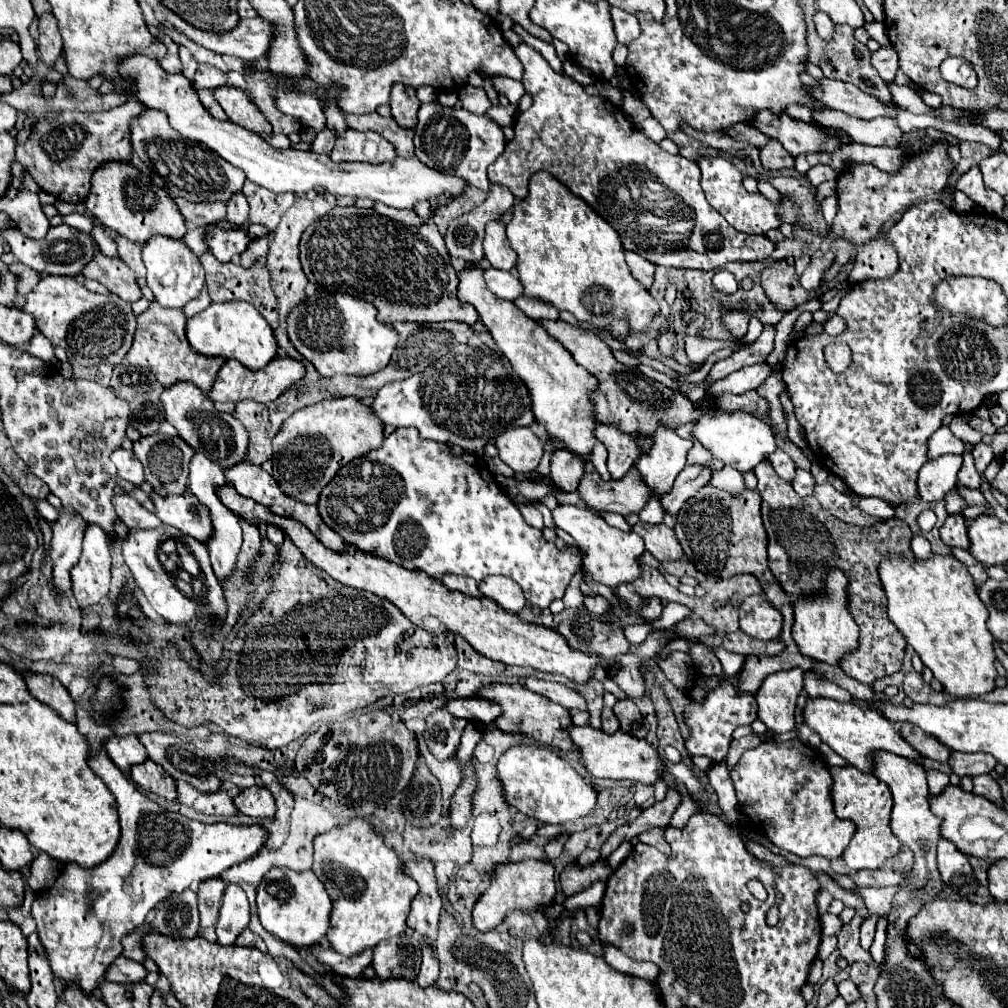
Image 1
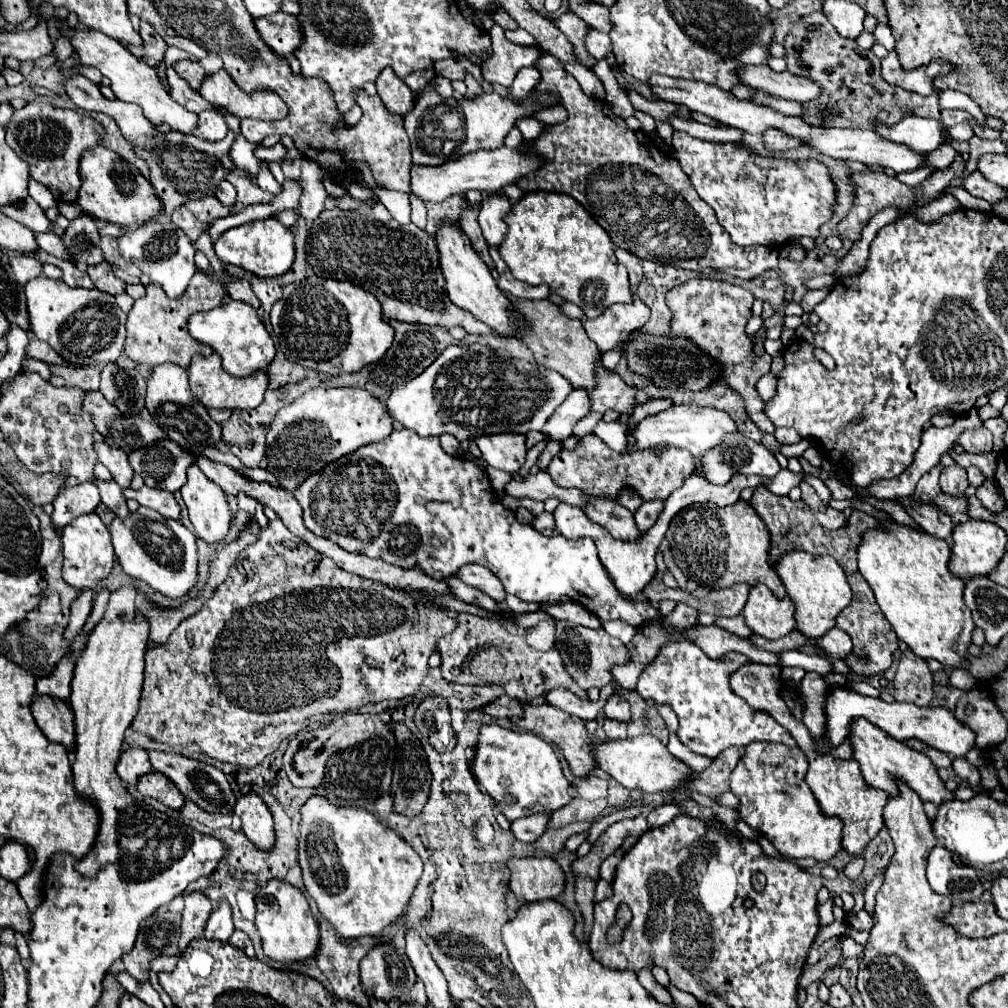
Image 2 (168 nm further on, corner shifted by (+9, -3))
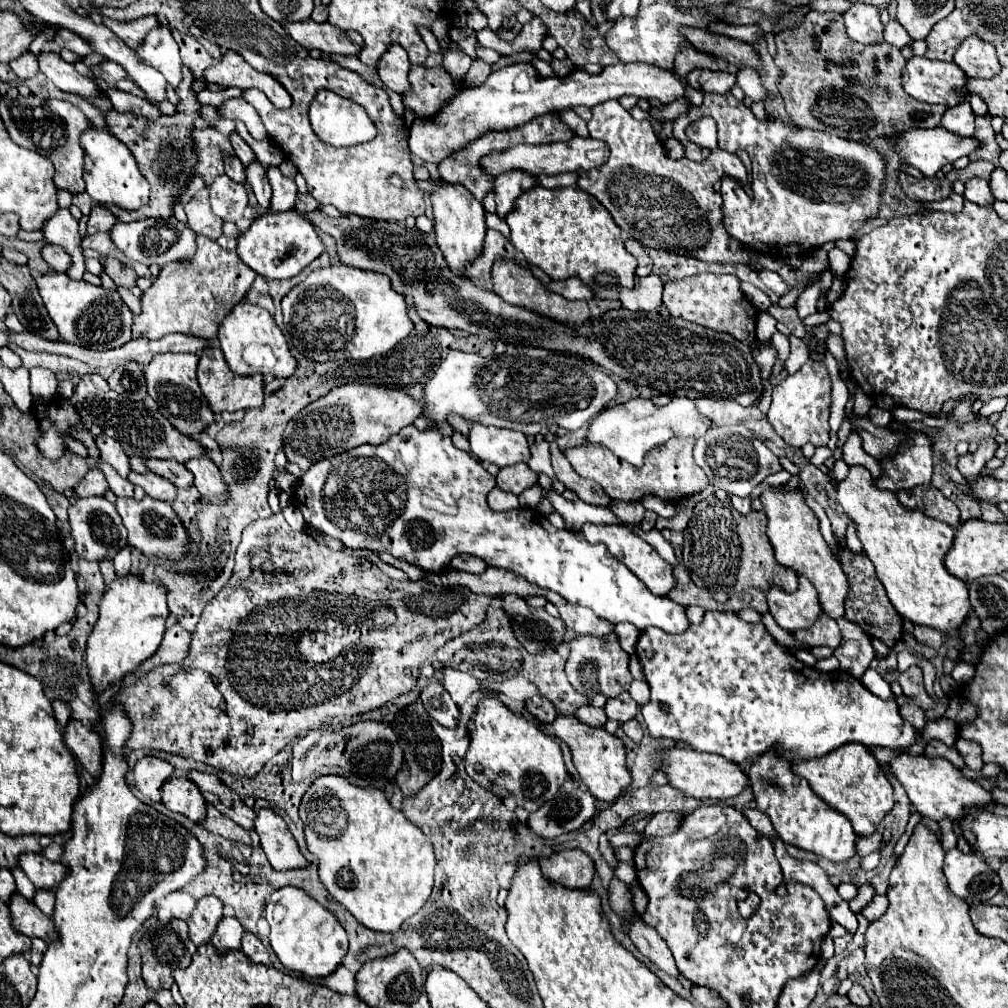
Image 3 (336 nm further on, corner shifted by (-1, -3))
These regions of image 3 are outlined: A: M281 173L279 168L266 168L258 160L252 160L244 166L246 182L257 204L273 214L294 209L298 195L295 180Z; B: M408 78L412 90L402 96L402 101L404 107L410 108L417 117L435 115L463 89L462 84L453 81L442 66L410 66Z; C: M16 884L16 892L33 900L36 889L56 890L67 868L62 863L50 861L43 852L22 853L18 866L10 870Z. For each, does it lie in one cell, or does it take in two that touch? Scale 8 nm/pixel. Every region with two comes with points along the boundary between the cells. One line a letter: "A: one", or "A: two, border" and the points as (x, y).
A: two, border (266, 168), (266, 177), (271, 186), (268, 208)
B: one
C: two, border (18, 865), (27, 877), (36, 888)

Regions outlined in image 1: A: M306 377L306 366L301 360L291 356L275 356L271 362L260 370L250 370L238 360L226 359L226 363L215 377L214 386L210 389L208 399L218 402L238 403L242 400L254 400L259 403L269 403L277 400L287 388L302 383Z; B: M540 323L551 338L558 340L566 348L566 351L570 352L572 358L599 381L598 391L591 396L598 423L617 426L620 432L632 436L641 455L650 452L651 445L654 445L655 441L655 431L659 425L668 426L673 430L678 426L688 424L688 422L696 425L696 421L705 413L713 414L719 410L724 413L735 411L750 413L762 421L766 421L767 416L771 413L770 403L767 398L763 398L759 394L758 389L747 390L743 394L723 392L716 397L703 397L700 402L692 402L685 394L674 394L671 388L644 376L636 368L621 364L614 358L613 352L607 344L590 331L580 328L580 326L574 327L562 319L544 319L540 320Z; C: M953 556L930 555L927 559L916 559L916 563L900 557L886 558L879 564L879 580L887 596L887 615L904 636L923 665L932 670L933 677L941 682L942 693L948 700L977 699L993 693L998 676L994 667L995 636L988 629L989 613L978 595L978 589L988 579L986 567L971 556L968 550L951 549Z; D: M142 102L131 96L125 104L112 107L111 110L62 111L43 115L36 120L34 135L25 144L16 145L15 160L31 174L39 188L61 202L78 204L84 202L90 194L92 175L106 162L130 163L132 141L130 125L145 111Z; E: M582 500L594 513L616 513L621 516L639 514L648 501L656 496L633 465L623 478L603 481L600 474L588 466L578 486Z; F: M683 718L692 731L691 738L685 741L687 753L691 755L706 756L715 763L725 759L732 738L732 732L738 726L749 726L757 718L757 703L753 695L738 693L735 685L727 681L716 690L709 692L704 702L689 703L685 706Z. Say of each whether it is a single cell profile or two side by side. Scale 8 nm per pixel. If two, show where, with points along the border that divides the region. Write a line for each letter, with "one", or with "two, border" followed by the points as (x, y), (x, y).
A: one
B: one
C: two, border (952, 556), (962, 562), (977, 589)
D: one
E: one
F: one

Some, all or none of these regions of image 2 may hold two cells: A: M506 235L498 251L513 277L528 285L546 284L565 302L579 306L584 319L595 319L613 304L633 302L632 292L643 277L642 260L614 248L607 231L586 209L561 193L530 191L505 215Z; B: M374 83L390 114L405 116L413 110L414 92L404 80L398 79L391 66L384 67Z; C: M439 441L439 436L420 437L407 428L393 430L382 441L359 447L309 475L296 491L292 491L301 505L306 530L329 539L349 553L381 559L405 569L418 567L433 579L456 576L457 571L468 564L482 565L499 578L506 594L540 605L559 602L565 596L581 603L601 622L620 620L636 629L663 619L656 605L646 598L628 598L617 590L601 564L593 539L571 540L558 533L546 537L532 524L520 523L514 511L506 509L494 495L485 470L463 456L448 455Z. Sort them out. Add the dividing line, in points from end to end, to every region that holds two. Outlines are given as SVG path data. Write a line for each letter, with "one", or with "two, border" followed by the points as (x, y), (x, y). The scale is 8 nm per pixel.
A: two, border (614, 248), (614, 255), (625, 268), (629, 285), (633, 290)
B: one
C: one

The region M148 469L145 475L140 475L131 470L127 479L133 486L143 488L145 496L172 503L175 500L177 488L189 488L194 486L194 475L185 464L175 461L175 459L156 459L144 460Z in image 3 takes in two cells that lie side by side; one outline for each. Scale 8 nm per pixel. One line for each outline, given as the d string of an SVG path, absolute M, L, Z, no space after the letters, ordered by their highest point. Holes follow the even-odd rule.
M156 459L144 460L148 472L155 473L163 480L173 483L176 488L189 488L194 486L194 475L185 464L175 461L175 459Z
M131 470L127 477L133 486L137 485L143 488L145 496L156 499L156 501L164 501L164 503L172 503L175 500L177 488L173 483L163 480L155 473L147 472L140 475Z

